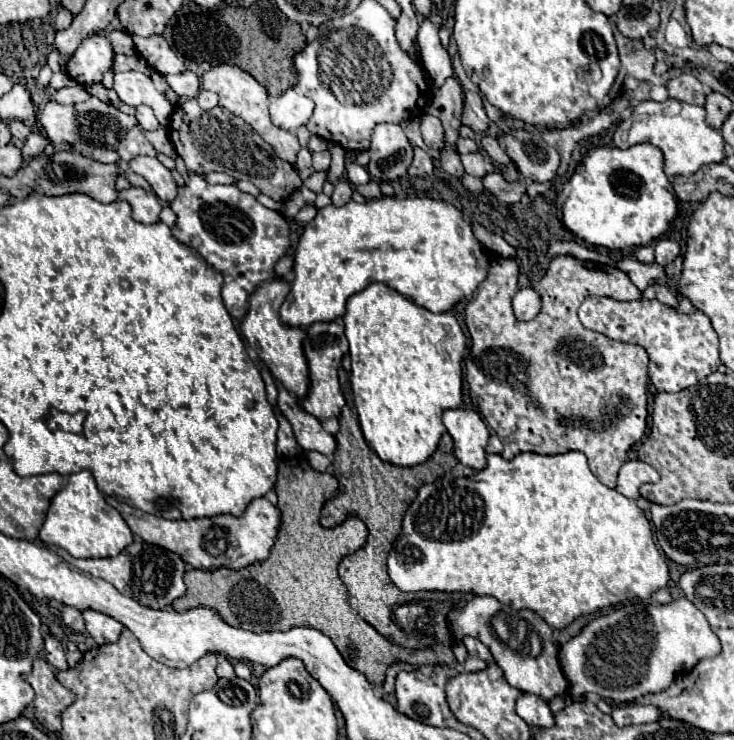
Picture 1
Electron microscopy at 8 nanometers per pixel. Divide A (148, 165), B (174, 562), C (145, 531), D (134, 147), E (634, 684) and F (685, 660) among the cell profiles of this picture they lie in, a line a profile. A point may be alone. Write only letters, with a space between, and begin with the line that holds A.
A
B
C
D
E F

